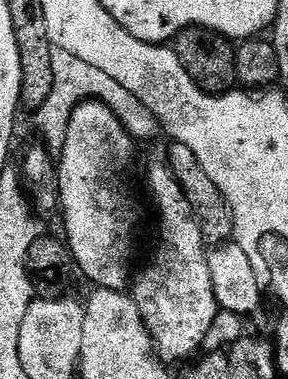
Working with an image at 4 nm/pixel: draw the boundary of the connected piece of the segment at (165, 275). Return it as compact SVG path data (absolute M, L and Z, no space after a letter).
M169 163L148 165L146 184L150 187L150 196L154 199L155 210L158 211L158 249L150 260L150 268L133 277L132 299L140 310L144 326L154 342L154 352L166 362L186 360L201 344L207 343L208 330L214 325L220 311L212 286L212 270L208 270L207 242L200 234L200 226L196 222L192 206Z

